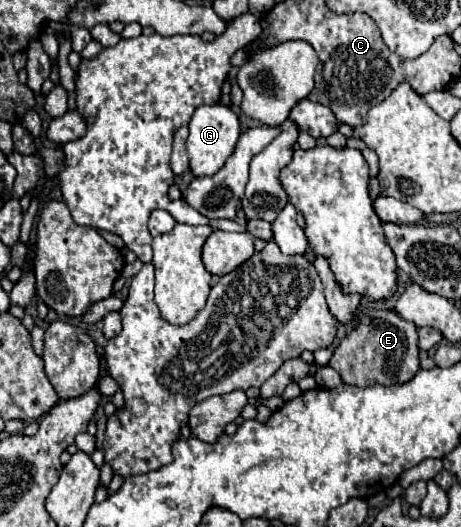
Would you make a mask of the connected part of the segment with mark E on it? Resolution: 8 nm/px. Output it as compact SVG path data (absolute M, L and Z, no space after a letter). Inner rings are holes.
M363 309L359 315L357 327L341 339L333 357L329 359L329 367L333 367L343 383L355 387L371 387L371 385L401 385L411 381L419 367L419 335L417 325L405 321L399 313L389 309Z

